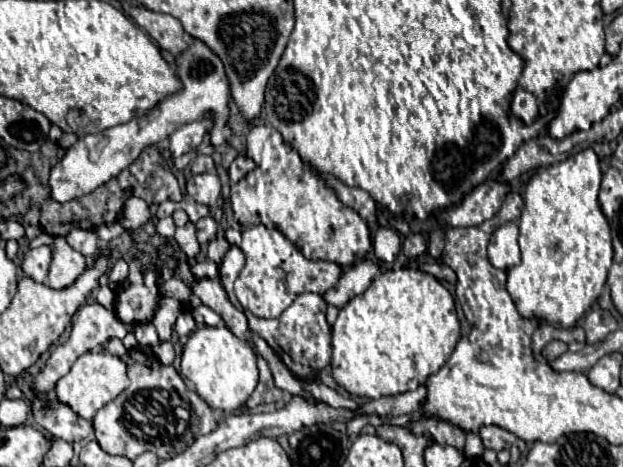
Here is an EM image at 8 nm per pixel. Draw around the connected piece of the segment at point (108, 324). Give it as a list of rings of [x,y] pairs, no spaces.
[[[97,302],[85,304],[85,306],[75,314],[73,330],[71,330],[69,340],[67,340],[65,344],[57,346],[57,348],[51,352],[51,356],[49,356],[49,360],[47,360],[47,366],[45,366],[43,372],[39,372],[39,376],[35,378],[35,392],[37,392],[37,394],[49,392],[49,390],[57,384],[57,380],[69,372],[69,368],[73,366],[73,362],[75,362],[79,356],[91,352],[91,350],[97,348],[97,346],[105,346],[111,338],[121,338],[121,340],[123,340],[123,338],[127,336],[127,332],[129,332],[129,328],[127,328],[125,324],[117,322],[117,316],[115,316],[111,310],[107,310],[105,306],[101,306],[101,304],[97,304]]]

